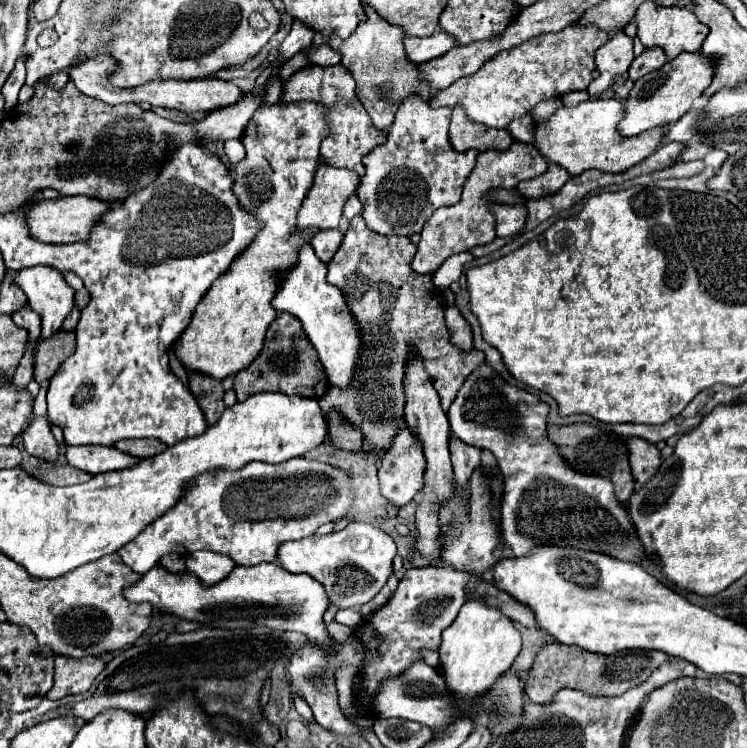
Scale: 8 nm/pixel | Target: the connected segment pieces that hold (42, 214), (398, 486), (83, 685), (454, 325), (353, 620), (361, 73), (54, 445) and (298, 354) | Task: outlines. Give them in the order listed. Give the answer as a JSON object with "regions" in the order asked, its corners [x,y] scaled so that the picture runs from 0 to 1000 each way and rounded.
{"regions":[[[[80,262],[75,267],[54,267],[37,283],[40,313],[48,321],[67,324],[67,326],[88,326],[88,324],[115,321],[115,316],[120,316],[120,305],[126,305],[129,294],[137,294],[137,283],[142,283],[142,278],[147,278],[145,270],[126,267],[118,262],[91,262],[91,265]]],[[[541,570],[533,575],[533,583],[509,612],[506,639],[509,639],[511,660],[519,666],[519,671],[530,676],[546,674],[557,663],[557,658],[565,652],[568,631],[570,631],[570,612],[565,610],[565,596],[554,588],[554,583],[549,583],[549,572]]],[[[75,877],[75,901],[72,917],[62,928],[67,936],[80,936],[91,928],[115,925],[129,904],[139,896],[139,882],[134,877],[115,877],[110,882],[99,882],[94,877]]],[[[600,409],[597,412],[597,439],[602,444],[605,457],[616,468],[629,468],[632,465],[632,439],[613,414],[613,409]]],[[[452,816],[452,821],[450,821],[450,832],[455,832],[455,834],[463,834],[463,837],[469,837],[469,840],[474,840],[479,832],[482,832],[482,818],[477,818],[477,816]]],[[[487,5],[487,16],[493,19],[493,27],[479,32],[474,45],[469,45],[463,53],[442,48],[439,61],[458,75],[455,86],[471,96],[477,107],[477,128],[495,152],[498,166],[506,174],[519,174],[538,134],[552,126],[573,131],[576,112],[570,112],[570,107],[560,107],[560,86],[549,86],[549,80],[541,75],[544,70],[538,64],[538,53],[544,51],[544,43],[538,43],[533,35],[522,35],[522,29],[506,21],[506,16],[501,16],[501,11],[493,5]]],[[[43,559],[40,570],[29,578],[29,591],[40,610],[75,618],[80,610],[80,596],[67,578],[67,567],[62,559]]],[[[372,420],[372,425],[361,433],[353,455],[353,465],[340,479],[340,484],[321,495],[313,505],[313,524],[319,529],[319,537],[327,537],[337,527],[345,524],[378,524],[378,527],[402,527],[412,532],[431,532],[439,524],[439,505],[431,492],[431,484],[426,481],[426,471],[415,463],[415,455],[410,455],[410,447],[404,444],[404,433],[394,428],[394,422]]]]}

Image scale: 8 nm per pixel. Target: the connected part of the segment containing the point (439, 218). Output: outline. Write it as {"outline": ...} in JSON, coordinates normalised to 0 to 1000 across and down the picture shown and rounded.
{"outline":[[[688,190],[677,203],[656,201],[640,206],[637,225],[627,235],[618,257],[618,267],[608,275],[586,278],[576,289],[576,294],[568,299],[568,307],[562,310],[565,321],[560,324],[560,337],[552,348],[552,358],[560,366],[581,366],[592,350],[608,340],[624,337],[640,326],[653,326],[664,318],[661,310],[661,289],[653,283],[653,270],[648,267],[648,259],[659,251],[691,251],[699,241],[718,238],[734,227],[731,211],[720,203],[715,193],[701,193],[701,190]]]}

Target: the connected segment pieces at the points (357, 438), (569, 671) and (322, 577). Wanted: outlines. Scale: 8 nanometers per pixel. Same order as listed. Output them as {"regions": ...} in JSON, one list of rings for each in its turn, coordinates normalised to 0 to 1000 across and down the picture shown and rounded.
{"regions":[[[[452,548],[439,551],[439,570],[442,570],[442,591],[444,596],[463,602],[463,604],[485,604],[487,602],[487,578],[485,572],[466,564]]],[[[731,861],[718,882],[715,890],[707,898],[704,906],[704,930],[715,941],[731,941],[736,939],[747,922],[752,920],[768,920],[776,925],[784,925],[787,930],[830,930],[846,917],[854,917],[862,912],[873,896],[886,890],[894,882],[894,874],[881,869],[835,869],[817,877],[795,874],[776,869],[771,864],[755,864],[755,861]]],[[[471,698],[452,711],[420,714],[410,717],[407,722],[378,725],[372,730],[369,751],[386,765],[407,765],[431,778],[442,807],[452,813],[479,813],[511,789],[519,770],[525,767],[527,743],[530,727],[525,717],[498,701]]]]}

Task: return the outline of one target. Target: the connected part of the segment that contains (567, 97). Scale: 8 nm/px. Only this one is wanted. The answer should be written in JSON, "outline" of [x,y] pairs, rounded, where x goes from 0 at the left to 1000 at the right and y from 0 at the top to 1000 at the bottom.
{"outline":[[[767,122],[752,127],[751,131],[756,142],[771,143],[776,136],[784,135],[791,130],[784,122],[778,122],[776,124],[775,122]]]}

